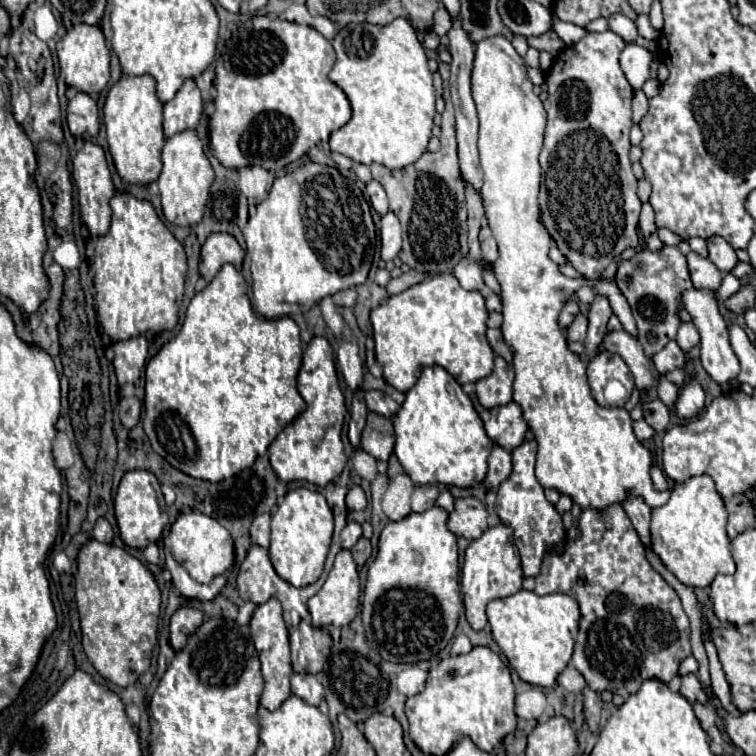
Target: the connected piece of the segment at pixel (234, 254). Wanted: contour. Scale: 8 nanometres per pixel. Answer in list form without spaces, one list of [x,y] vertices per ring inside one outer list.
[[[215,232],[205,240],[205,244],[201,248],[199,272],[207,282],[211,282],[215,278],[215,274],[223,268],[223,264],[233,264],[233,266],[241,268],[243,256],[245,256],[243,248],[231,234]]]

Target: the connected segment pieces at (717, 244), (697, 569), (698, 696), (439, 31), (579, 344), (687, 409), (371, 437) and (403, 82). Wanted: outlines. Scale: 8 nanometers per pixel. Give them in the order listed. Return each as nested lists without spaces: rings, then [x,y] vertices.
[[[711,236],[707,238],[707,248],[709,248],[709,260],[723,272],[731,272],[731,268],[737,264],[737,256],[735,250],[731,248],[731,244],[727,240],[723,240],[721,236]]]
[[[695,476],[671,490],[665,506],[653,510],[651,540],[653,552],[661,558],[665,568],[673,572],[685,586],[707,588],[717,574],[733,574],[735,562],[731,558],[727,538],[727,510],[723,498],[715,490],[711,476]]]
[[[687,674],[687,676],[683,676],[681,682],[683,682],[683,686],[681,686],[681,694],[683,694],[689,702],[693,702],[693,700],[707,702],[707,696],[705,696],[705,692],[703,692],[703,688],[701,688],[701,684],[699,684],[699,680],[697,680],[695,674]]]
[[[441,6],[441,8],[435,12],[433,32],[435,32],[437,36],[445,36],[449,30],[451,30],[451,16],[449,16],[449,14],[447,14],[447,10]]]
[[[577,314],[573,324],[567,328],[567,344],[569,350],[575,354],[583,352],[583,344],[585,344],[585,336],[587,336],[587,318],[583,314]]]
[[[695,374],[691,376],[691,380],[681,388],[681,394],[675,402],[675,412],[679,418],[693,418],[697,416],[705,406],[705,390],[701,388],[701,384],[697,382]]]
[[[369,414],[359,446],[361,446],[361,450],[371,454],[373,458],[387,460],[393,452],[393,446],[395,446],[391,418],[383,418],[381,414]]]
[[[403,18],[393,20],[387,26],[375,24],[349,24],[333,38],[333,48],[337,52],[337,62],[329,72],[329,78],[345,92],[351,102],[353,118],[330,135],[331,152],[339,152],[361,164],[383,164],[391,170],[405,168],[413,164],[425,150],[433,130],[435,116],[435,88],[433,76],[427,66],[427,56],[417,40],[415,30]]]

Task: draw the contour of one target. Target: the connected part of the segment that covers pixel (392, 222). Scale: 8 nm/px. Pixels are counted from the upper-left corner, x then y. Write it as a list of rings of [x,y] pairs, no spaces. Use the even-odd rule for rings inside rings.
[[[387,212],[381,218],[381,258],[393,260],[402,247],[402,230],[397,216],[393,212]]]

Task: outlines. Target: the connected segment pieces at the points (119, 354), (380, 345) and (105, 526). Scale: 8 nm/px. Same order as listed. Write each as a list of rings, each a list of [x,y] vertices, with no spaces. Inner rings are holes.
[[[139,334],[135,338],[115,342],[113,346],[115,346],[113,366],[115,366],[115,374],[117,374],[119,384],[125,384],[125,382],[137,384],[137,380],[141,376],[141,370],[145,368],[149,355],[147,338],[143,334]]]
[[[451,272],[391,296],[371,312],[375,356],[383,366],[383,378],[401,392],[411,390],[421,370],[433,364],[445,368],[459,384],[485,378],[491,374],[495,358],[485,336],[487,318],[485,298],[477,290],[463,290]]]
[[[99,518],[99,520],[95,522],[93,538],[99,540],[99,542],[111,542],[111,538],[113,538],[113,528],[111,528],[111,524],[107,522],[107,518]]]

